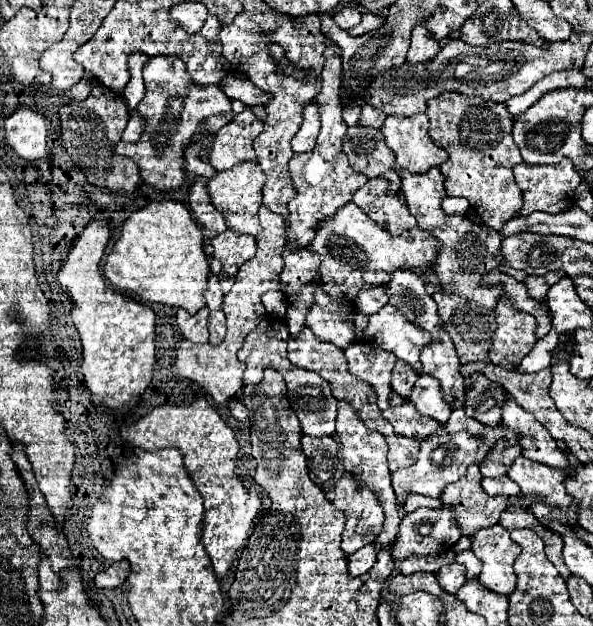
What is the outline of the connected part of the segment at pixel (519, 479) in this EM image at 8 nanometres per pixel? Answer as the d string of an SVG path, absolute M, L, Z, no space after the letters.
M517 457L507 473L521 487L521 493L525 495L539 493L545 497L547 505L559 505L559 507L533 507L531 511L537 519L549 517L561 523L577 521L577 509L571 507L571 497L567 495L563 485L565 473L561 469L551 469L547 465L529 461L527 457Z

